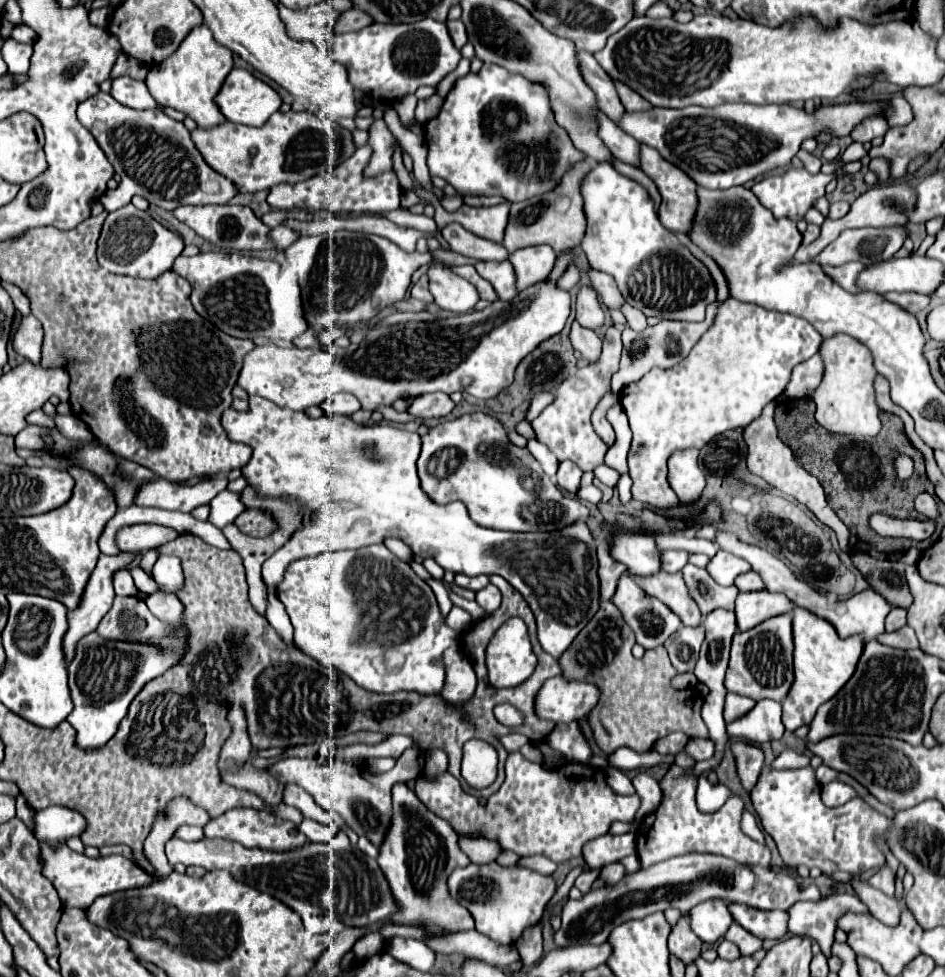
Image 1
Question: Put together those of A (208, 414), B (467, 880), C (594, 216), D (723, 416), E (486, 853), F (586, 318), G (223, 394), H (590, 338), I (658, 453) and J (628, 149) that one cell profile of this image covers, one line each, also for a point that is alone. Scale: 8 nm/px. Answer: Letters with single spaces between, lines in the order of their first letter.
A G
B
C
D I
E
F
H
J

